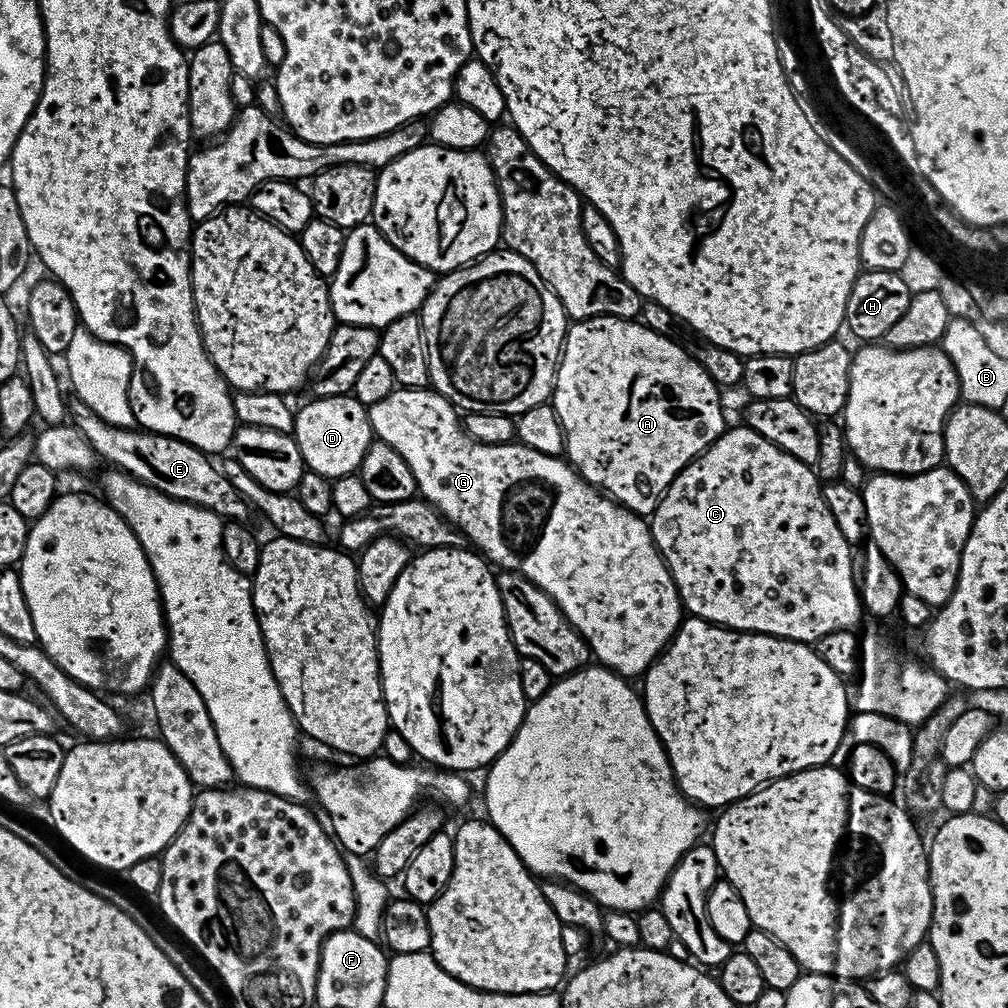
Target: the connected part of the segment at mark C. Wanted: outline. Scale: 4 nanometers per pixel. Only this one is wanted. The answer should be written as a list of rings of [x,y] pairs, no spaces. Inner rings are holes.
[[[751,426],[743,427],[729,427],[705,452],[691,460],[664,491],[650,517],[652,537],[660,555],[672,571],[683,611],[688,616],[697,616],[709,624],[718,624],[721,628],[735,628],[738,632],[765,632],[768,636],[800,640],[804,644],[812,644],[821,636],[835,632],[837,628],[855,629],[855,624],[859,622],[860,616],[862,617],[862,605],[858,580],[854,575],[854,560],[852,564],[854,548],[846,538],[842,538],[842,530],[838,530],[838,522],[834,522],[834,514],[830,514],[826,506],[822,481],[816,475],[813,465],[803,464],[798,458],[786,454],[777,444],[758,434]],[[728,570],[731,572],[730,584],[737,591],[728,591]]]

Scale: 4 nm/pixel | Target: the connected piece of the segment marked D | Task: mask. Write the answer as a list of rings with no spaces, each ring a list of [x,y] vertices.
[[[324,394],[321,400],[312,400],[309,404],[302,405],[300,412],[298,408],[295,413],[294,435],[298,450],[304,459],[305,469],[329,478],[353,475],[359,469],[366,450],[374,442],[368,408],[358,402],[352,394]]]

